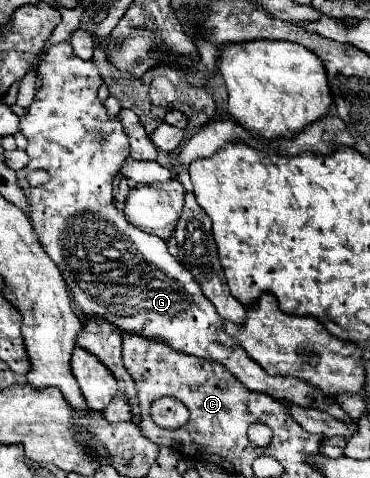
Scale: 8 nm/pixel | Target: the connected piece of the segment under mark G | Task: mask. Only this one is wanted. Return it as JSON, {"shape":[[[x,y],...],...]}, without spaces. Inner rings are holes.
{"shape":[[[59,42],[51,46],[49,52],[45,54],[43,62],[37,68],[37,78],[41,80],[41,88],[37,90],[35,100],[29,106],[29,112],[21,116],[21,134],[29,142],[27,146],[29,164],[17,172],[17,184],[19,188],[25,190],[29,198],[31,224],[39,236],[43,250],[57,264],[69,286],[69,292],[75,302],[75,312],[87,318],[101,318],[117,326],[119,332],[143,334],[143,338],[165,342],[177,352],[219,362],[249,390],[271,394],[275,400],[295,402],[303,408],[315,406],[339,418],[341,422],[349,422],[345,410],[335,406],[335,402],[317,388],[311,388],[309,384],[297,378],[269,376],[257,362],[251,362],[251,358],[239,346],[239,342],[223,330],[223,322],[219,322],[221,318],[215,312],[215,306],[211,306],[211,302],[203,296],[191,272],[185,270],[185,266],[181,266],[179,260],[175,260],[169,254],[167,244],[159,236],[147,234],[131,226],[125,214],[115,208],[113,178],[119,174],[123,162],[129,158],[129,136],[121,120],[111,118],[103,102],[98,98],[101,72],[97,66],[93,66],[93,60],[87,62],[81,60],[73,52],[69,42]],[[31,170],[45,170],[49,174],[49,182],[39,188],[27,186],[25,176]]]}

